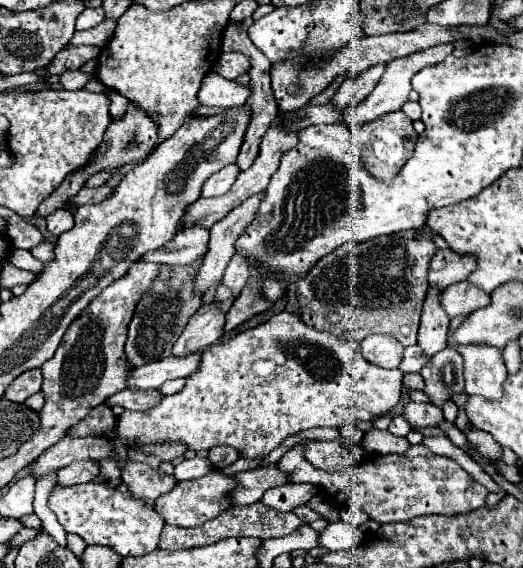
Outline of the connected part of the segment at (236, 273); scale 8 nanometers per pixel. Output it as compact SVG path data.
M236 253L226 267L222 281L224 285L230 285L234 291L240 291L246 285L246 279L248 279L248 261Z

